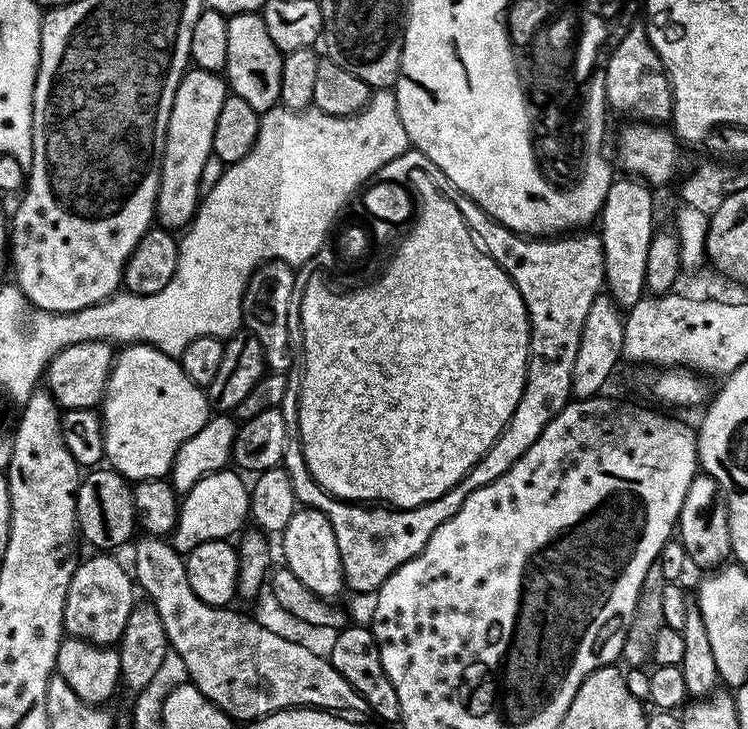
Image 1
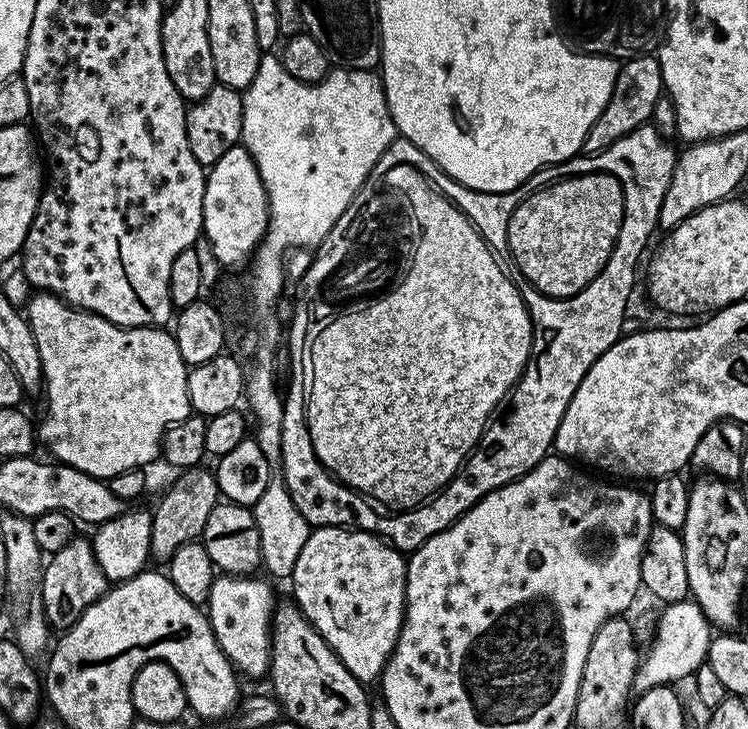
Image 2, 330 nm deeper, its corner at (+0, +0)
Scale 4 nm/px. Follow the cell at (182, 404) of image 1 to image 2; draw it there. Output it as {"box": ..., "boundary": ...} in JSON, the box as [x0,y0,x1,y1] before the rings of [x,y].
{"box":[26,291,192,482],"boundary":[[[37,291],[36,297],[26,307],[26,319],[32,328],[34,342],[38,342],[38,354],[42,358],[42,370],[44,371],[43,399],[48,399],[48,405],[44,408],[44,421],[38,424],[38,440],[53,452],[55,459],[61,464],[68,464],[72,468],[82,470],[86,474],[96,477],[97,480],[107,482],[114,474],[122,474],[122,470],[134,470],[144,468],[152,459],[161,455],[160,442],[164,438],[164,431],[171,424],[182,422],[192,412],[192,403],[188,401],[188,370],[182,354],[178,354],[175,335],[171,331],[160,326],[146,328],[121,328],[118,324],[111,324],[106,318],[95,316],[92,312],[86,312],[83,308],[74,308],[64,303],[59,296],[50,292]]]}

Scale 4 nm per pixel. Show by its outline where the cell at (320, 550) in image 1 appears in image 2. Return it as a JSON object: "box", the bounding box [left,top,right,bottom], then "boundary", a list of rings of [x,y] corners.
{"box":[290,526,406,682],"boundary":[[[316,526],[294,562],[290,583],[294,603],[300,612],[322,634],[322,638],[338,654],[342,666],[361,682],[379,681],[386,662],[398,642],[398,634],[404,625],[406,602],[406,556],[399,548],[393,548],[387,540],[371,533],[353,530],[348,526]]]}

